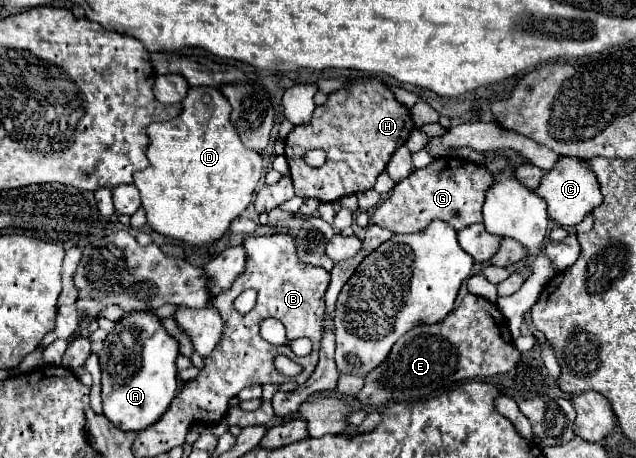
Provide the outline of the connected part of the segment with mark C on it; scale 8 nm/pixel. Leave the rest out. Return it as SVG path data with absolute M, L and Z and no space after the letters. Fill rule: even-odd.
M562 157L554 169L544 173L542 183L536 189L536 195L546 201L548 215L560 227L574 227L576 223L580 223L586 215L590 215L602 203L602 193L600 193L600 187L598 187L594 173L588 171L584 161L566 159L566 157Z

